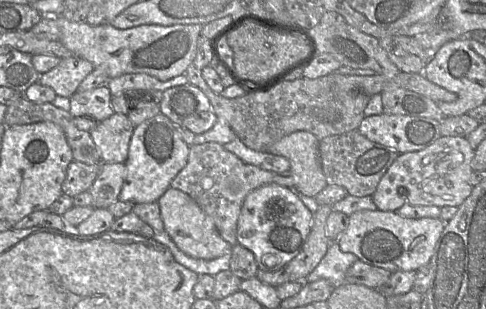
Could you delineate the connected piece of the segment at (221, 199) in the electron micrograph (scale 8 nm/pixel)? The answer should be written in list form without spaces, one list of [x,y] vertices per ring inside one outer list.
[[[216,142],[190,146],[186,166],[171,182],[170,188],[188,194],[212,218],[222,238],[231,246],[237,242],[237,223],[242,204],[253,190],[270,184],[295,189],[292,173],[278,174],[247,164]]]

